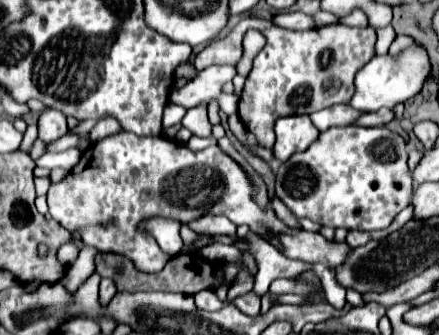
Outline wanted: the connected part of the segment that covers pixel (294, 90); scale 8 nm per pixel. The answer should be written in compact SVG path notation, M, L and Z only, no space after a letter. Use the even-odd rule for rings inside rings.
M246 17L242 19L226 37L212 41L210 45L206 45L200 53L198 53L198 63L194 59L194 65L198 65L196 69L202 71L208 67L208 59L222 59L224 53L220 53L220 41L234 43L234 49L226 47L226 59L240 59L242 55L242 39L246 35L248 29L258 29L264 37L266 37L266 45L264 49L254 57L254 65L252 71L246 77L244 83L244 91L238 103L238 115L242 119L242 123L246 125L246 129L258 139L258 145L272 149L274 145L274 123L280 117L286 115L310 115L314 111L338 105L338 103L348 103L354 95L354 75L356 71L360 71L376 53L374 53L374 43L376 43L376 31L372 27L348 27L342 23L336 25L326 25L326 27L316 27L316 29L308 29L308 31L290 31L284 27L274 25L272 21L266 19L254 19L254 17Z

